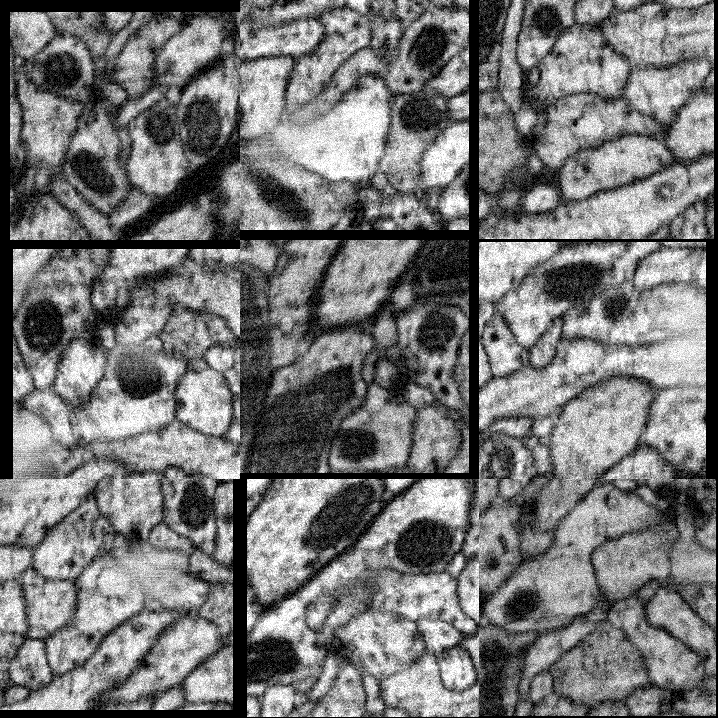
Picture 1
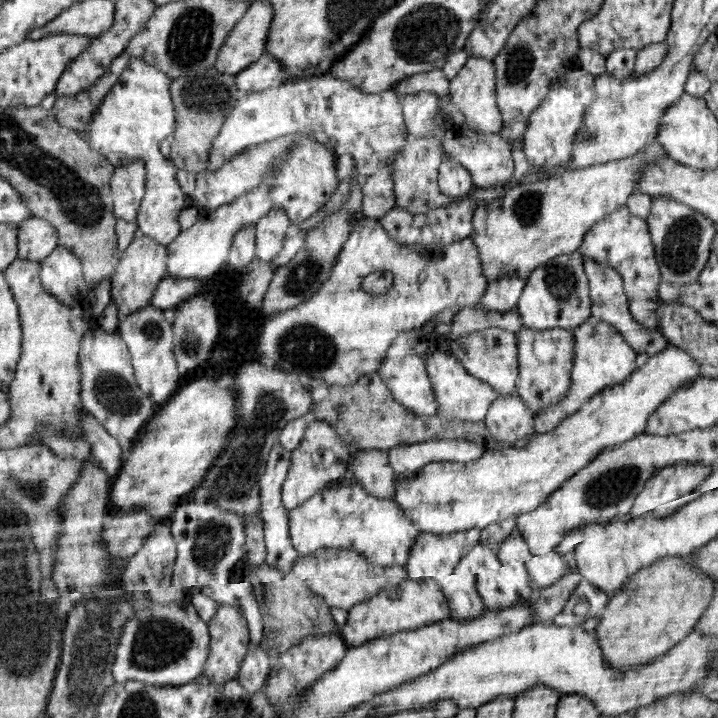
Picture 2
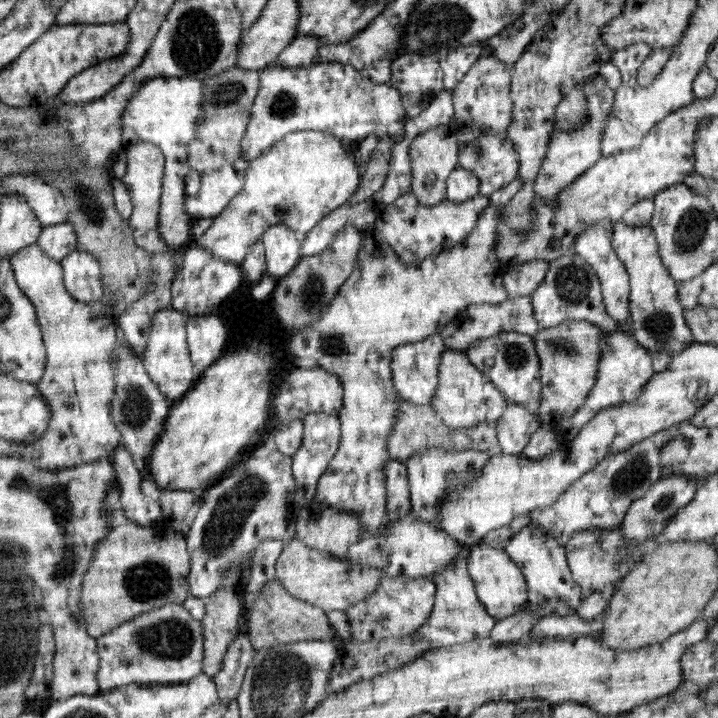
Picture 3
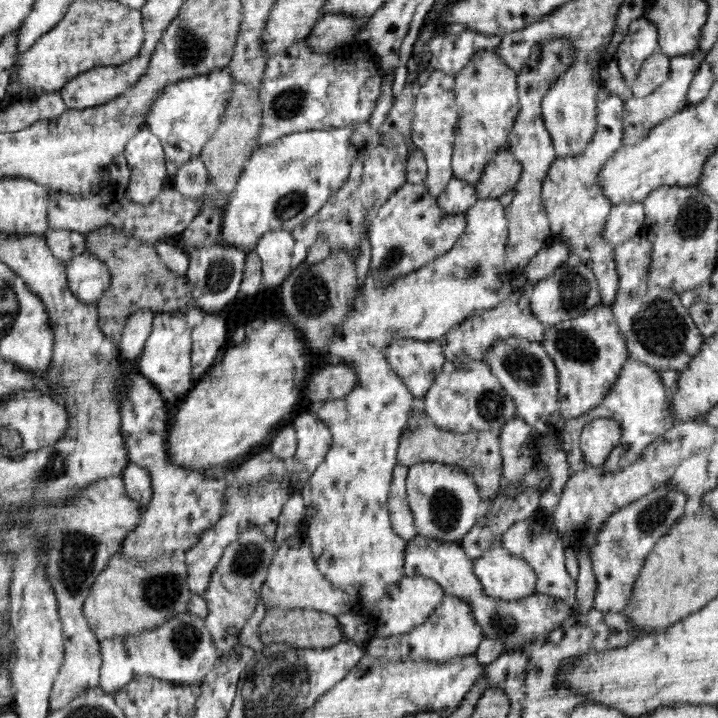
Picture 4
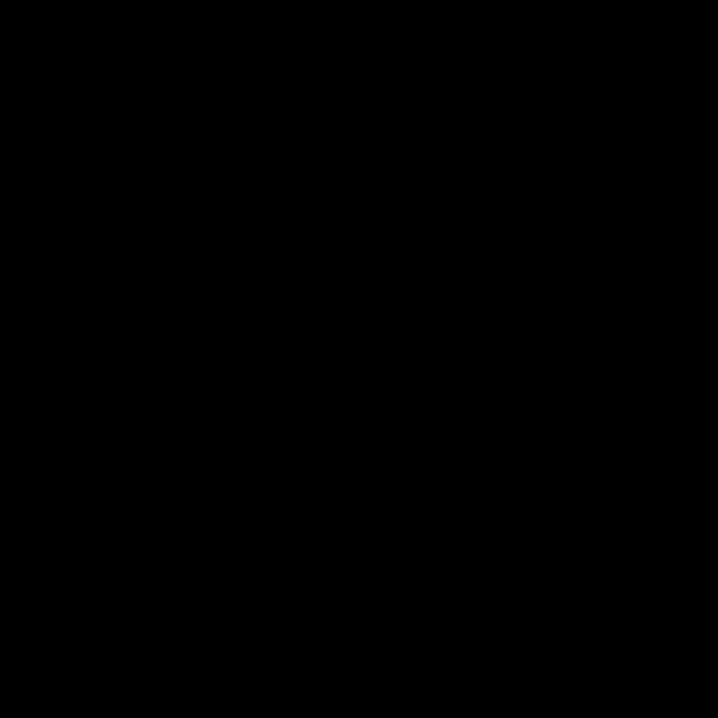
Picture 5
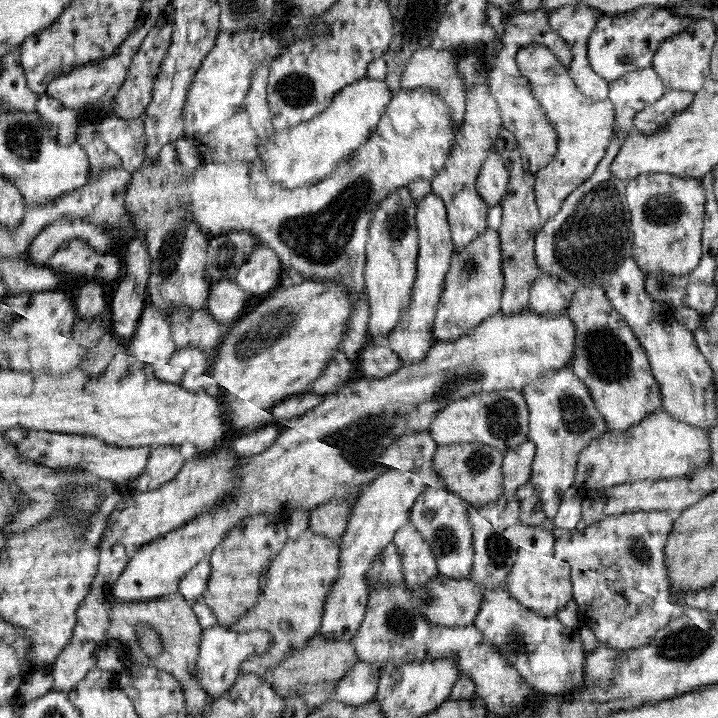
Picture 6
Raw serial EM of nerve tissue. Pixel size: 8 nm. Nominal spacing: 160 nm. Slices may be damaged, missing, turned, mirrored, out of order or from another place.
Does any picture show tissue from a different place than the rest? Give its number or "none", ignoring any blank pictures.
none

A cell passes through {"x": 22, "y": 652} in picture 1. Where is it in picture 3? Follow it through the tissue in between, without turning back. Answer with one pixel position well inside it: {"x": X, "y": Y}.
{"x": 516, "y": 425}

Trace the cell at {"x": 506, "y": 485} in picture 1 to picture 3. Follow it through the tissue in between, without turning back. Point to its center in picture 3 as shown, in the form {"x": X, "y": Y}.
{"x": 280, "y": 246}

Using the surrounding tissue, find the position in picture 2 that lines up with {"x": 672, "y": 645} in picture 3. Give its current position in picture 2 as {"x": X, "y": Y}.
{"x": 683, "y": 643}

